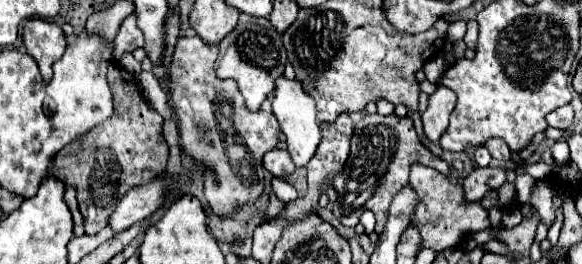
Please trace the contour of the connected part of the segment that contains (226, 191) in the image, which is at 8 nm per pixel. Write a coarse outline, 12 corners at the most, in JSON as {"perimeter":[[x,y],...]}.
{"perimeter":[[180,38],[170,98],[206,166],[216,214],[264,190],[278,120],[214,72],[218,46]]}

